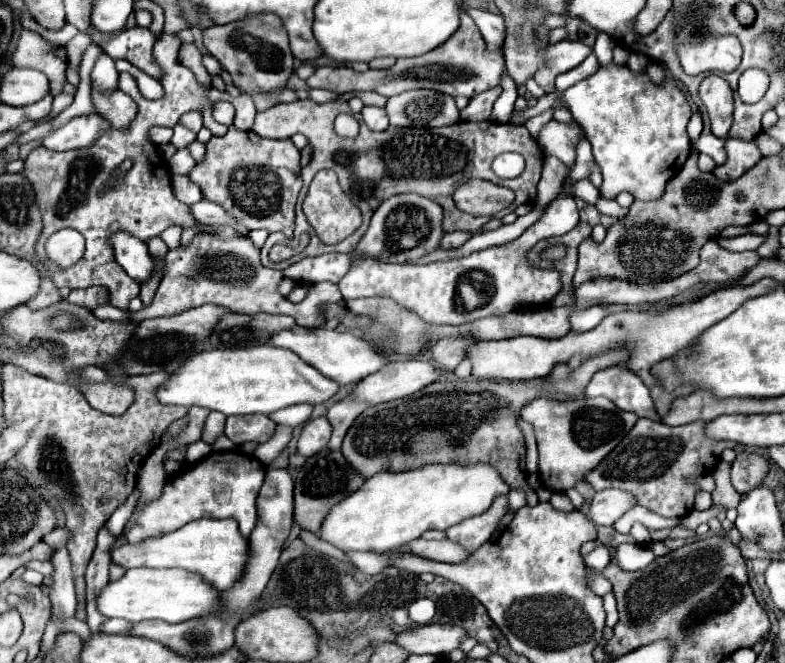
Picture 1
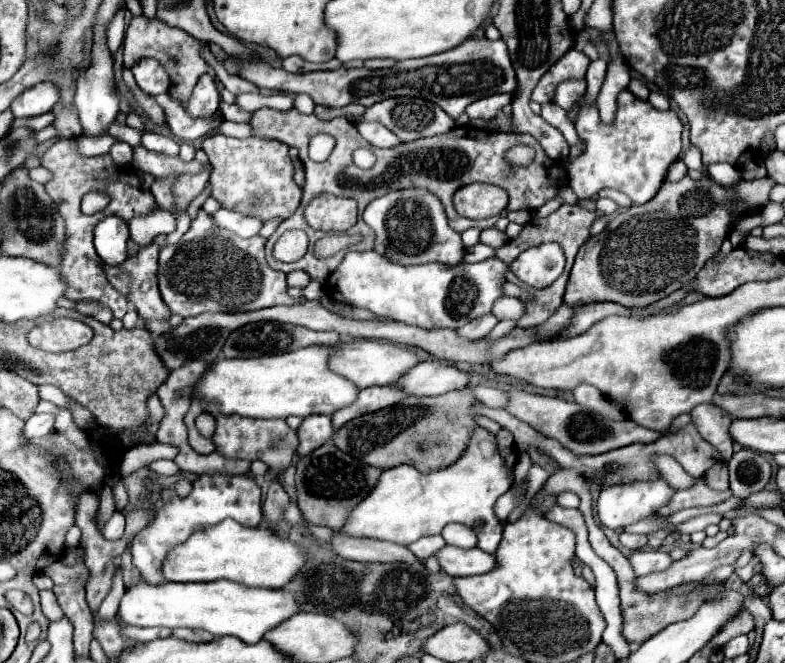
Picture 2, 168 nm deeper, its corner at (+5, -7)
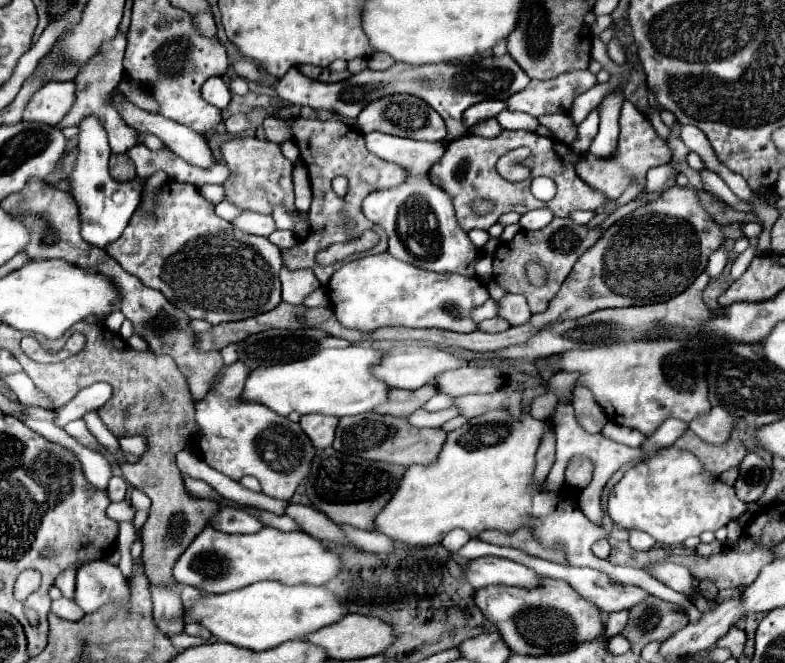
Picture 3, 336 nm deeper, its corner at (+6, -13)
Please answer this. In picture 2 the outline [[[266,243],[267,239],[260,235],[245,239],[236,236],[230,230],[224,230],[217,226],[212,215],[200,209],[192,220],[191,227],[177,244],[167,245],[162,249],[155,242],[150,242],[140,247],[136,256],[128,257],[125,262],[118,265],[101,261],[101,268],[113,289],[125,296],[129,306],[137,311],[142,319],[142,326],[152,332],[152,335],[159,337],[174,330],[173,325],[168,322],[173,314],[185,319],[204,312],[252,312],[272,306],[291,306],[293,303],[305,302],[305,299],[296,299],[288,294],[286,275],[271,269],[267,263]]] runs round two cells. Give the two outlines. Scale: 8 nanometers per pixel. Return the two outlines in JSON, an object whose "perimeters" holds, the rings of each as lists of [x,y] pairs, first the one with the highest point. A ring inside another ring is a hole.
{"perimeters":[[[[198,210],[192,220],[191,227],[177,244],[167,245],[160,250],[158,257],[157,280],[160,293],[171,315],[177,314],[185,318],[211,313],[252,312],[272,306],[291,306],[293,303],[303,303],[305,299],[296,299],[288,294],[286,275],[271,269],[266,260],[267,239],[260,235],[252,238],[240,238],[217,226],[212,215],[205,210]]],[[[150,242],[148,245],[140,247],[136,256],[128,257],[125,262],[118,265],[111,265],[101,261],[101,268],[105,272],[110,285],[127,298],[129,306],[136,310],[141,317],[142,326],[156,337],[168,335],[174,330],[173,325],[168,322],[170,316],[172,316],[171,311],[165,304],[160,293],[160,287],[158,287],[157,269],[161,249],[155,242]]]]}

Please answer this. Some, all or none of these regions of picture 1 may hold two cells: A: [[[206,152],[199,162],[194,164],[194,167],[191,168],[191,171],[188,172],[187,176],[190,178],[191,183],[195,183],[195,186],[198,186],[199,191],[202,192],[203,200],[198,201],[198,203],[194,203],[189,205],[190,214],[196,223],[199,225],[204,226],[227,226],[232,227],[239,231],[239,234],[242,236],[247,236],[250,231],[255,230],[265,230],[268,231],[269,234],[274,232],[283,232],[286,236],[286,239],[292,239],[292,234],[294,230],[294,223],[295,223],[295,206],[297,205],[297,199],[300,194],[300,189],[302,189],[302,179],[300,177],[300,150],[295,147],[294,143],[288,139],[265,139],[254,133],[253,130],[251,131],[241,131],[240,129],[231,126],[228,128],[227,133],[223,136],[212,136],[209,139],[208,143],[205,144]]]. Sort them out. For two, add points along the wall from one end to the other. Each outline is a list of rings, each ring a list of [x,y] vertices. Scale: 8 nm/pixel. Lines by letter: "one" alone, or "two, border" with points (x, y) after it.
A: two, border (203, 200), (216, 202), (249, 231)

